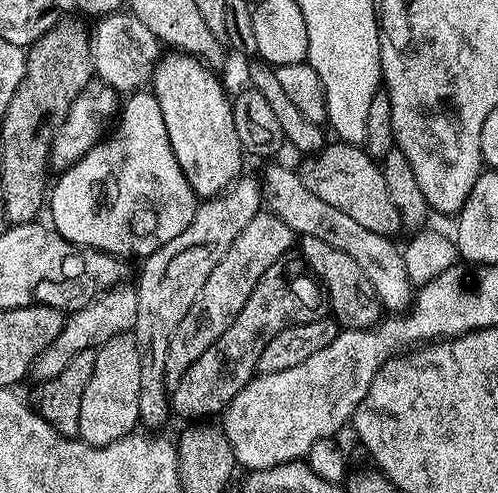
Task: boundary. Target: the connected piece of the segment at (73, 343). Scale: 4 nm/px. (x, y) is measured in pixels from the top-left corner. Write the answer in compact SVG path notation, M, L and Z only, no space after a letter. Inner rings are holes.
M121 283L107 290L106 295L93 300L92 304L86 307L75 310L65 320L62 331L58 331L58 339L54 339L54 343L50 343L50 347L46 347L46 351L37 356L32 365L31 376L36 377L37 382L54 379L54 375L59 375L65 369L66 363L74 359L74 355L87 349L97 350L110 339L114 339L114 335L132 333L135 330L138 319L138 295L135 284L127 284Z

